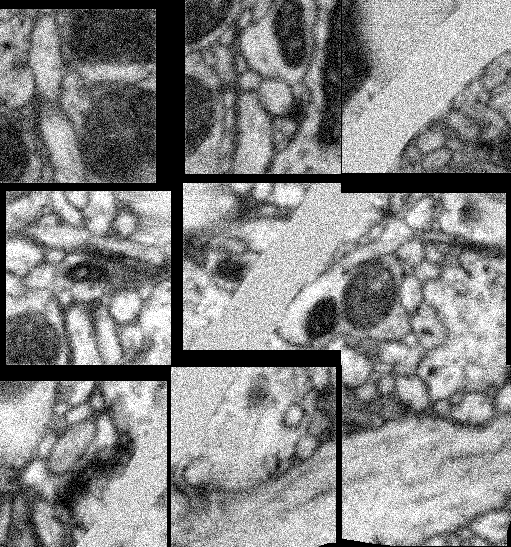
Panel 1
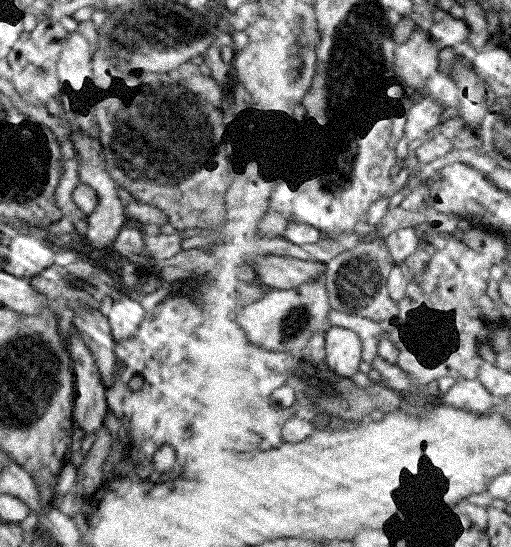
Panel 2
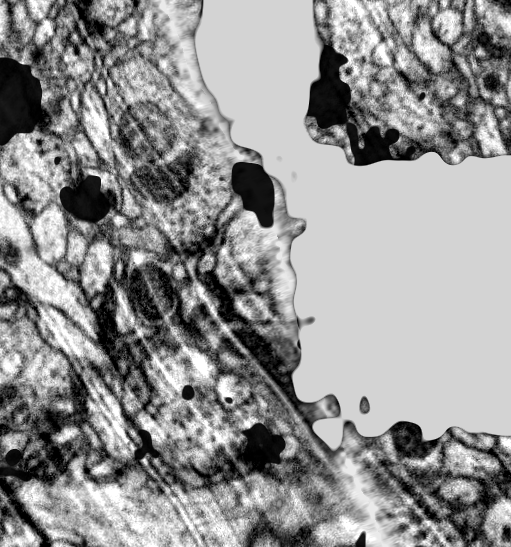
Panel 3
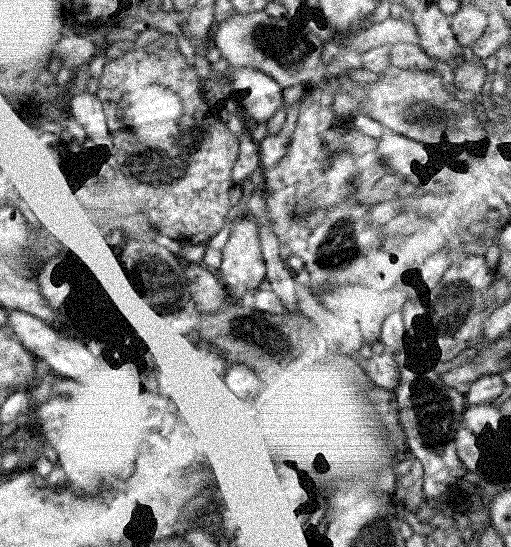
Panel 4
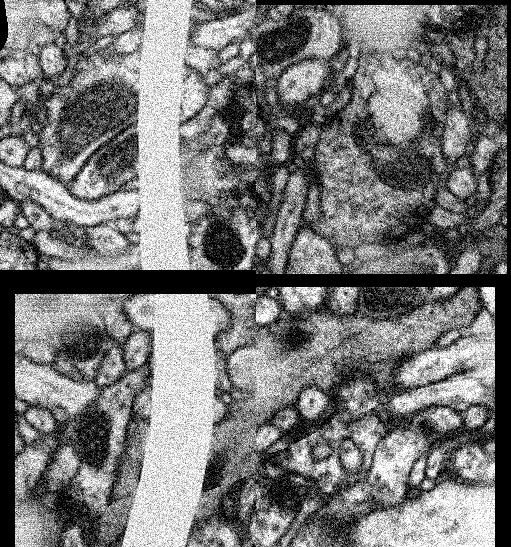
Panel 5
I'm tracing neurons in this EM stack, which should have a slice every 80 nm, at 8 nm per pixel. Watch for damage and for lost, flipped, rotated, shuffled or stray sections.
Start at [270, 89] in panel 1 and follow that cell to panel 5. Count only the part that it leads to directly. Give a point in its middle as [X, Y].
[295, 85]

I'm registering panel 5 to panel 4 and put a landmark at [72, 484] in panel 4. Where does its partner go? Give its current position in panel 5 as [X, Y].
[399, 485]

